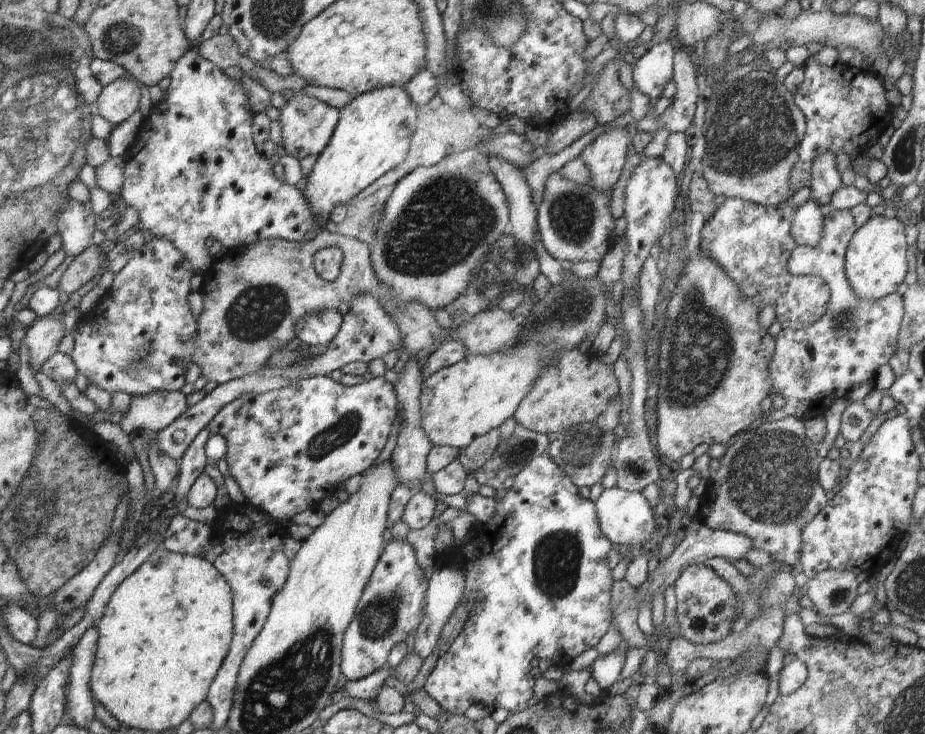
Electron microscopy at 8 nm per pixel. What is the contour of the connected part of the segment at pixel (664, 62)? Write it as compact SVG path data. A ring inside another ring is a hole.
M670 41L652 45L634 70L634 85L650 102L663 96L666 84L673 78L673 46Z

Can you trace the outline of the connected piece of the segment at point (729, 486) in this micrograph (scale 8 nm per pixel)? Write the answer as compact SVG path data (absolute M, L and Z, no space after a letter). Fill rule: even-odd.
M790 416L780 421L760 421L756 428L733 437L726 447L727 452L720 459L720 470L713 472L712 482L700 496L701 506L695 513L696 518L711 530L747 535L753 540L753 548L769 553L773 561L798 568L803 527L829 502L817 478L822 458L818 456L817 444L806 437L805 420Z

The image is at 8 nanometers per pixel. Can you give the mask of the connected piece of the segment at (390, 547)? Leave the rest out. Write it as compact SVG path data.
M392 540L385 544L378 564L374 567L368 584L363 590L360 602L356 607L354 619L348 625L343 636L341 650L341 674L343 680L357 681L374 672L378 672L387 664L387 656L390 650L398 644L404 642L410 632L414 632L424 618L424 608L426 608L425 598L428 590L429 580L424 578L424 570L416 562L416 552L407 540Z

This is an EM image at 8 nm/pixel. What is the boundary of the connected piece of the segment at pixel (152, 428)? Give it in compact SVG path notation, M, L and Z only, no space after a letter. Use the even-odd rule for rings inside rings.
M180 391L152 392L131 398L131 406L119 422L127 434L146 432L156 434L175 422L189 408L188 398Z

